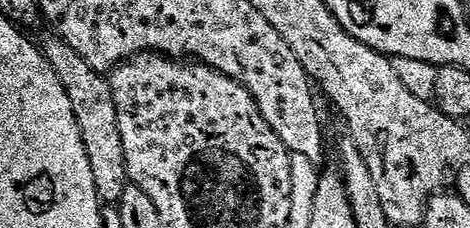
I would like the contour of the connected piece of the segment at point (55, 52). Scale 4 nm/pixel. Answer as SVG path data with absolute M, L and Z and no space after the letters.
M51 35L42 41L44 58L54 67L54 75L66 87L66 95L70 95L70 107L74 107L74 119L78 119L78 131L82 135L82 143L86 147L86 155L90 159L90 171L96 176L96 190L101 202L120 203L124 192L130 189L128 168L126 167L126 151L122 147L122 131L118 131L118 111L114 103L111 80L105 74L94 71L70 43L66 43L59 35Z

